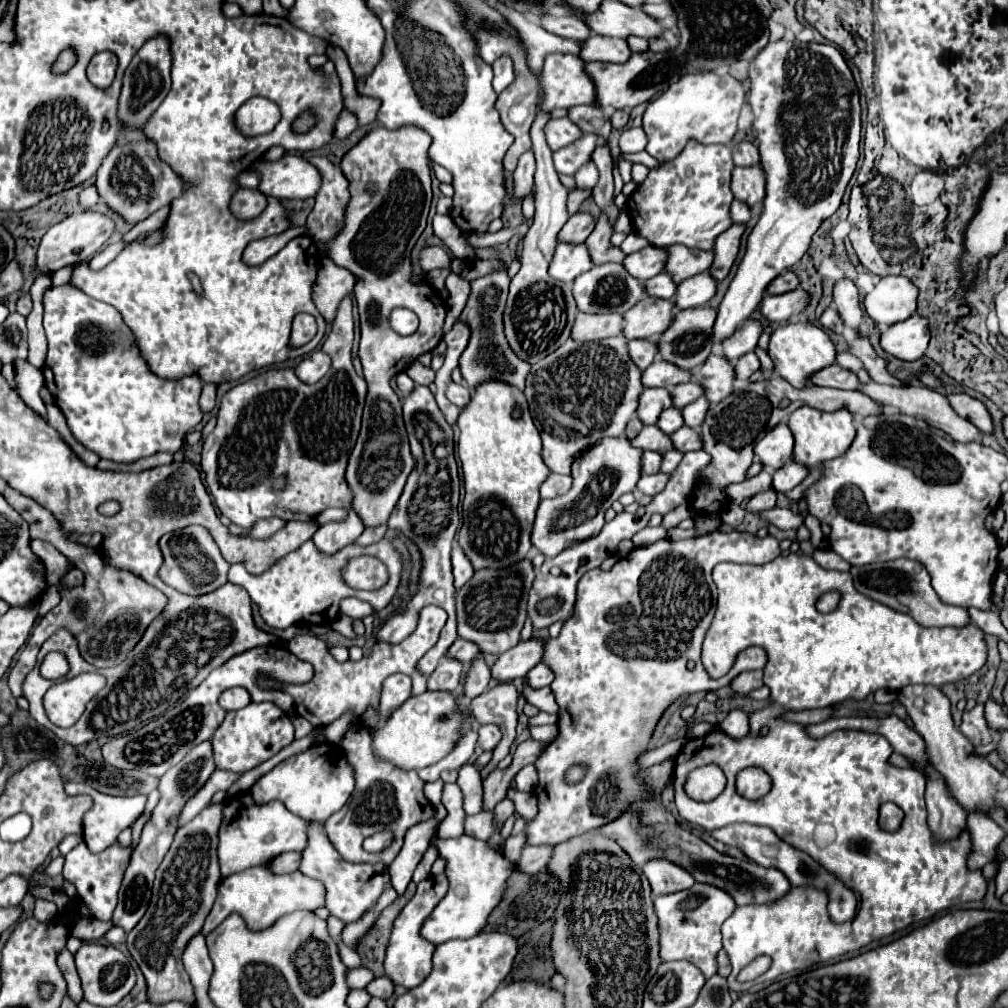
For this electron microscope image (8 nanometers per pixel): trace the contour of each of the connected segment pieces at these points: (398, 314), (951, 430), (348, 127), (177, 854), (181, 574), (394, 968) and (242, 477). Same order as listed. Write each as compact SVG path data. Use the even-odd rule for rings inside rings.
M404 307L392 309L392 313L390 313L390 327L396 333L410 335L418 327L418 317L410 309L404 309Z
M860 383L858 391L868 395L868 397L872 397L876 403L880 403L884 407L896 407L900 413L912 415L916 419L926 421L928 425L932 425L936 429L946 431L954 441L960 441L960 443L980 441L980 431L972 423L968 423L962 417L958 417L952 411L952 407L948 405L948 399L942 393L938 393L938 391L930 389L930 387L914 387L914 385L900 385L900 387L896 387L896 385L880 385L880 383Z
M342 111L332 129L332 141L340 141L340 137L348 137L356 129L356 117L350 111Z
M224 803L218 805L208 805L202 813L198 813L190 823L182 825L176 835L174 835L174 843L170 847L170 851L166 853L162 867L158 867L158 877L154 881L154 889L152 889L152 899L150 899L150 907L146 911L146 915L140 919L140 923L128 933L126 945L128 951L132 953L134 961L138 963L138 967L142 969L146 983L148 983L148 999L154 1003L168 1003L174 999L186 1001L186 1003L194 1003L194 989L190 983L188 973L182 967L182 953L186 949L186 945L190 943L190 939L194 935L200 933L206 915L212 909L212 903L216 899L218 893L218 883L222 881L220 875L220 867L218 867L218 827L222 823L222 807Z
M190 525L180 531L166 533L160 539L160 551L164 555L164 563L160 567L160 579L184 595L200 597L226 583L230 563L222 557L212 535L206 533L206 529L200 525Z
M446 875L426 877L424 881L418 883L414 897L406 903L406 907L400 911L400 915L392 923L392 933L390 933L390 941L388 941L388 949L386 949L386 959L384 959L384 973L392 979L394 985L412 989L412 987L420 985L424 981L424 977L428 977L428 973L432 969L434 945L430 941L426 941L424 937L420 937L420 927L422 927L424 919L432 913L436 903L446 895L446 891L448 891Z
M344 297L328 339L322 343L322 350L330 355L336 367L332 367L318 383L302 383L292 369L270 369L246 383L238 383L222 397L216 427L204 439L202 471L206 487L220 513L240 525L244 529L242 535L248 535L260 519L280 517L282 521L314 521L328 507L350 507L352 493L344 481L344 471L360 431L360 417L366 399L366 381L356 375L350 359L352 339L352 299ZM276 477L286 479L286 487L280 491L272 489L272 481Z

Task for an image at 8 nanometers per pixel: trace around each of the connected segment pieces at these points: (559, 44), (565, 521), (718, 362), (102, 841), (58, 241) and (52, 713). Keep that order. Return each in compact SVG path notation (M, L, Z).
M492 1L492 5L504 13L504 17L518 29L520 39L524 41L524 49L528 53L528 63L532 65L532 69L540 69L540 65L544 63L544 57L548 53L572 53L572 55L580 55L580 43L572 41L572 39L564 39L558 37L554 33L548 33L546 29L538 27L538 25L530 25L524 15L512 11L510 7L502 5L500 1Z
M606 437L584 451L572 463L572 489L560 497L542 499L532 527L532 545L546 557L558 555L576 541L590 539L600 533L606 509L624 493L634 491L640 479L642 451L632 447L626 437Z
M710 355L692 371L692 379L704 389L708 403L718 403L734 389L734 367L722 355Z
M66 783L66 793L68 795L90 795L92 797L92 809L88 815L84 815L84 831L82 837L88 845L88 849L92 853L100 853L104 851L108 845L112 845L116 841L116 837L120 835L120 831L124 831L126 827L130 827L142 813L144 805L146 805L146 797L144 795L136 795L136 797L112 797L112 795L102 795L96 789L88 787L88 785L80 785L80 783Z
M80 211L74 213L66 219L62 219L60 223L52 225L48 229L48 233L42 237L42 243L38 247L38 255L36 255L36 265L42 273L52 275L54 271L62 269L62 267L70 267L76 265L78 261L90 259L94 253L98 253L102 249L102 245L108 241L108 237L112 237L114 233L114 221L98 211Z
M82 673L52 685L44 695L48 719L58 727L70 727L82 715L86 703L106 685L100 673Z

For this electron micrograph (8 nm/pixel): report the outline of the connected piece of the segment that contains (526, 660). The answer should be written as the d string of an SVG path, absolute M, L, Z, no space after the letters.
M530 639L504 651L490 667L492 679L498 683L508 683L516 677L526 677L532 665L538 665L542 659L542 643L542 639Z

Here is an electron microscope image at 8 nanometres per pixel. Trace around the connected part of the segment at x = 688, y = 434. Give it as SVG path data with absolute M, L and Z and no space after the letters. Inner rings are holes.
M690 427L678 429L676 433L670 435L670 439L672 439L674 449L678 449L678 451L682 451L682 453L686 453L686 451L696 451L696 449L700 449L700 445L702 445L698 433L692 431Z

